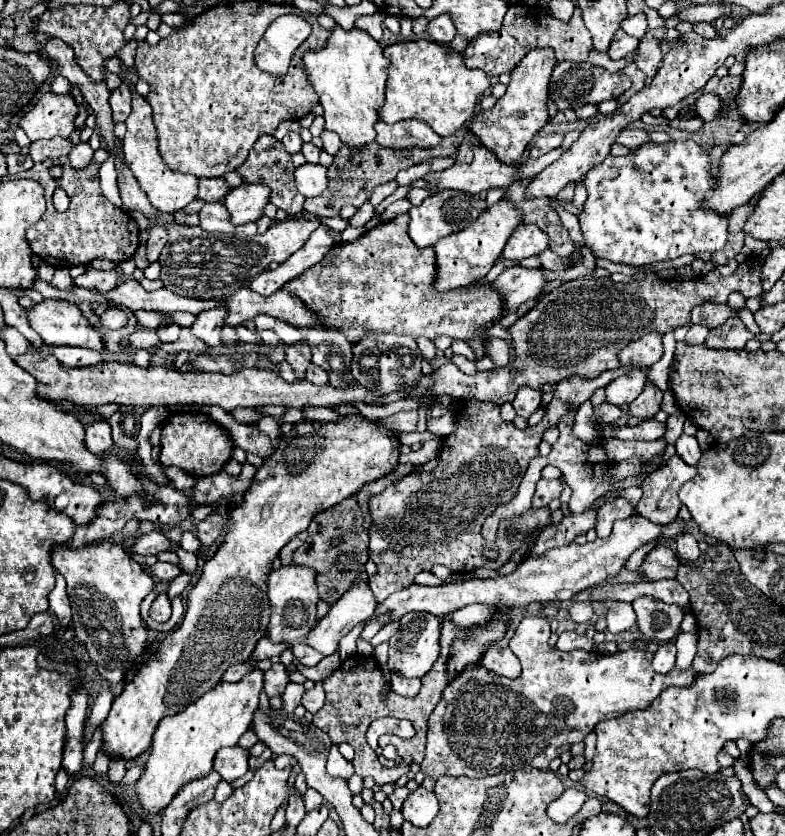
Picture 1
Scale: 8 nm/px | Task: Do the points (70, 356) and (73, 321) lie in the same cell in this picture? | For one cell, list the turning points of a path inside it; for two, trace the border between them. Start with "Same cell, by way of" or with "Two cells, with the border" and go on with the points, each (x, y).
Two cells, with the border (50, 348), (71, 346), (89, 348), (101, 352)

